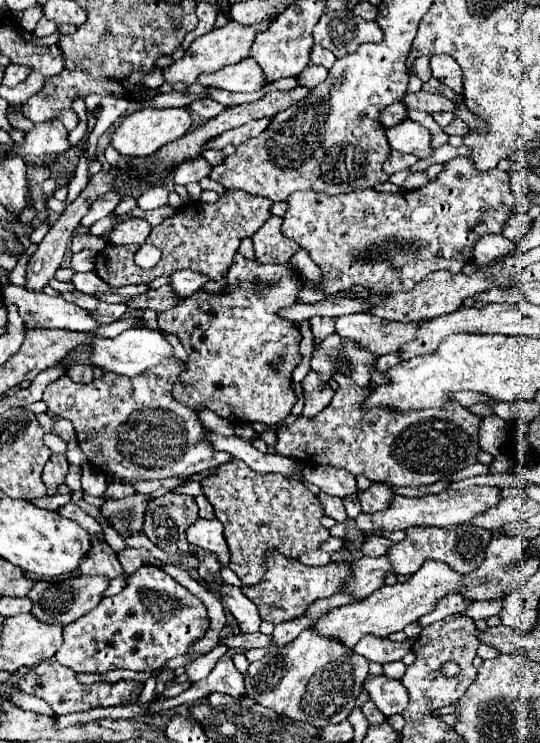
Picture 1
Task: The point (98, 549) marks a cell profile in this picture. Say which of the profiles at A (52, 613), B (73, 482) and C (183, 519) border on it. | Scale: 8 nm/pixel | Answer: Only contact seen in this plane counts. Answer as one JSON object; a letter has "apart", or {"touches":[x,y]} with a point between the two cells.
{"A":{"touches":[94,575]},"B":"apart","C":"apart"}

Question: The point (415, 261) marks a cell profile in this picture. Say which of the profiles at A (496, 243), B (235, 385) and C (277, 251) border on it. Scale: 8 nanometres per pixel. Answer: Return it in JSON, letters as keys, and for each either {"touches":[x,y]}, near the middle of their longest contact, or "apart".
{"A":{"touches":[478,238]},"B":{"touches":[300,292]},"C":{"touches":[287,236]}}

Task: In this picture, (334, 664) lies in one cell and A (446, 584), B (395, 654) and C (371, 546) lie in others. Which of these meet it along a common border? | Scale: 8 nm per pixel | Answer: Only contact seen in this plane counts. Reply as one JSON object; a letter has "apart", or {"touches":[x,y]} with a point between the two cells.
{"A":{"touches":[332,637]},"B":{"touches":[361,656]},"C":"apart"}

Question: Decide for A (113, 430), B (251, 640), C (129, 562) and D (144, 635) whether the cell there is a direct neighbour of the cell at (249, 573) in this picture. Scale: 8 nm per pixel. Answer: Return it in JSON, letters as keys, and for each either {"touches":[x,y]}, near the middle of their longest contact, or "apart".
{"A":{"touches":[225,462]},"B":"apart","C":"apart","D":"apart"}

